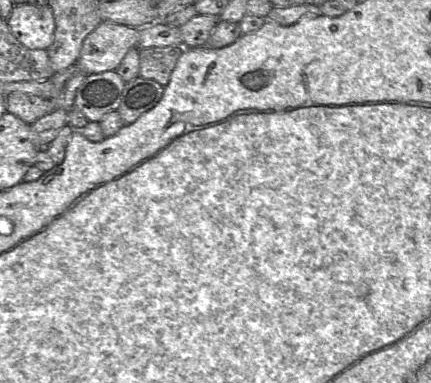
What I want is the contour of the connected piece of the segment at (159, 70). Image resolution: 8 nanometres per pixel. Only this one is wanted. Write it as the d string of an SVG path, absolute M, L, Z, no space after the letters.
M182 46L140 49L139 77L152 79L165 86L182 53Z

